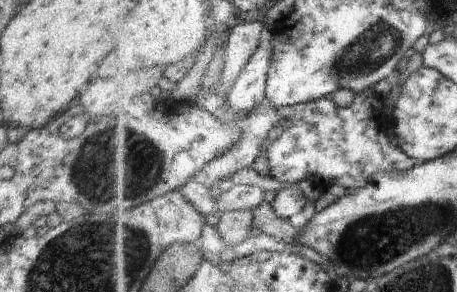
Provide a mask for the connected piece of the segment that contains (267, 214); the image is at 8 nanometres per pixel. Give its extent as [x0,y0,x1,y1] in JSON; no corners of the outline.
[253,197,302,248]

